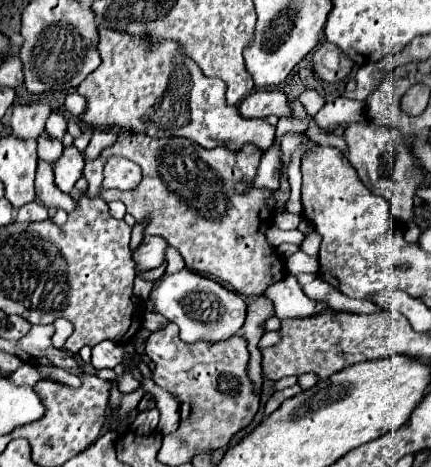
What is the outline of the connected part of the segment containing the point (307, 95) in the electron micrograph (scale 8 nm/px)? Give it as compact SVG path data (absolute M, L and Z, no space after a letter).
M307 89L307 91L303 91L299 97L297 97L303 105L305 105L305 109L307 109L307 113L311 113L311 115L315 115L327 101L325 101L325 97L323 95L319 95L317 91L311 91L311 89Z

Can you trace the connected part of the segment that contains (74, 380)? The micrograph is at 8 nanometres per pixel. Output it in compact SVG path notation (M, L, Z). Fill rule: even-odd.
M35 364L35 367L44 373L46 376L49 376L57 381L63 382L72 387L80 387L82 385L81 379L78 376L72 375L69 372L52 365L41 365Z

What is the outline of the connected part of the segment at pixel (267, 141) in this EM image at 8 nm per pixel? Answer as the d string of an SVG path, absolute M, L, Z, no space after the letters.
M99 27L99 45L97 51L101 55L101 65L77 87L77 93L85 97L87 109L79 117L79 121L91 129L95 127L121 127L123 131L137 135L147 133L151 139L167 137L185 137L206 149L227 145L235 151L245 143L255 143L259 149L267 151L267 147L275 141L275 127L271 127L263 119L243 119L237 107L229 107L225 103L225 83L221 79L205 77L197 63L189 57L183 57L175 45L175 41L165 41L147 49L139 37L111 31Z

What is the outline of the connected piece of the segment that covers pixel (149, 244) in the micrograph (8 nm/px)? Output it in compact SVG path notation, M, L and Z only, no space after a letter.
M157 235L145 237L143 243L139 245L139 249L133 251L137 267L153 269L153 267L163 265L167 261L167 257L165 257L167 249L169 249L169 243L163 237L157 237Z

